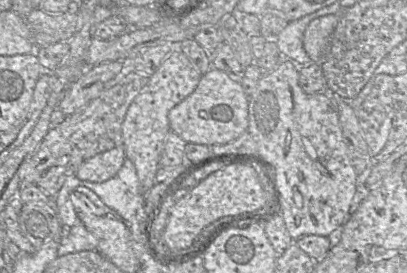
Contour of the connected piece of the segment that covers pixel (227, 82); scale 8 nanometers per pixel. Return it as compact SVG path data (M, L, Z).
M211 67L195 90L168 113L170 130L185 142L213 145L226 144L247 131L249 97L241 84L225 72Z

